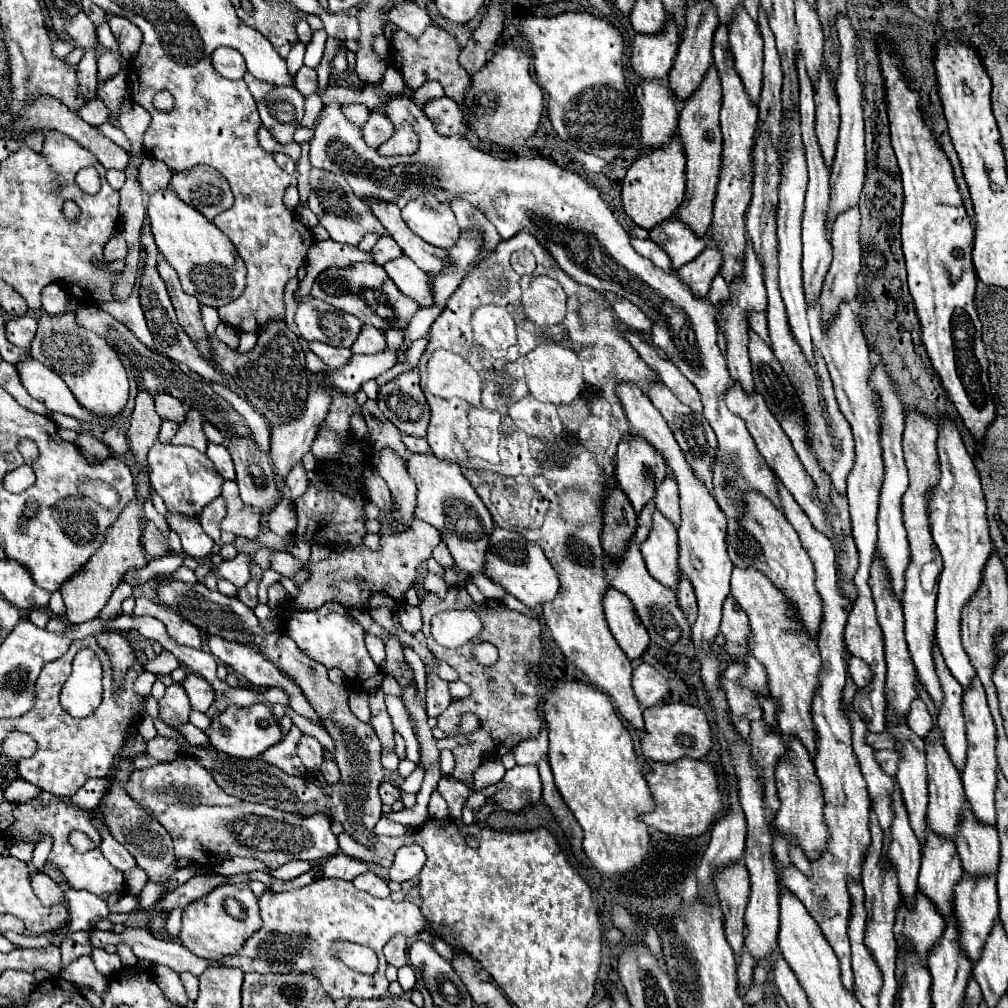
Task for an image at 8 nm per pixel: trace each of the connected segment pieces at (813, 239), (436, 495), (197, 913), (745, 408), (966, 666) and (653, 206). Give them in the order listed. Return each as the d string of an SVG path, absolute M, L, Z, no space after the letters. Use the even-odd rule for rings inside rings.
M801 55L797 57L797 71L799 71L799 123L801 123L801 137L805 145L807 165L809 165L809 187L807 187L807 199L805 199L805 215L803 215L803 289L807 297L807 305L811 305L817 295L821 293L823 279L829 271L831 263L831 243L825 239L825 211L829 207L829 169L823 163L819 143L815 137L815 103L813 103L813 85L807 77L805 65L801 61Z
M433 453L425 455L407 455L409 475L417 483L417 507L415 519L421 519L433 525L447 549L451 551L455 565L471 575L483 571L485 551L489 545L489 535L493 531L493 519L471 487L471 483L461 475L461 469L453 461L439 461Z
M227 883L223 887L213 889L205 897L189 903L183 909L183 929L179 933L179 941L197 957L209 961L221 961L227 955L237 955L245 941L261 929L259 903L247 883ZM227 901L237 901L237 915L227 911Z
M733 381L733 385L731 385L731 387L727 389L727 393L725 393L725 403L727 403L729 411L733 411L735 415L739 415L739 417L745 421L745 425L747 425L747 429L749 429L749 433L751 433L751 437L753 437L753 441L755 441L759 453L761 453L761 457L765 459L765 463L769 465L769 469L781 479L781 483L787 487L787 491L795 497L795 501L803 507L803 511L805 511L807 517L811 519L813 527L819 527L829 539L833 539L831 527L825 523L823 511L813 503L813 481L809 481L809 477L805 475L805 469L801 467L801 461L797 459L797 455L795 455L795 451L793 451L793 447L791 447L791 443L789 443L789 437L787 437L785 431L781 429L781 425L777 423L777 419L773 417L773 413L767 409L763 397L761 397L757 391L747 393L747 391L741 387L741 383Z
M943 413L937 421L937 455L939 455L939 481L927 493L929 507L929 527L935 545L943 557L943 571L939 575L939 597L937 597L937 643L945 657L945 663L951 675L965 687L977 677L973 665L969 663L965 649L961 647L961 609L981 585L983 567L991 555L991 537L985 517L985 497L981 491L979 473L973 465L971 455L967 453L963 439L957 431L957 425L951 415Z
M673 139L669 145L641 155L631 165L623 181L621 199L623 209L631 217L631 221L649 231L651 227L663 223L673 215L675 207L679 207L683 201L683 193L685 193L685 153L681 149L681 143Z

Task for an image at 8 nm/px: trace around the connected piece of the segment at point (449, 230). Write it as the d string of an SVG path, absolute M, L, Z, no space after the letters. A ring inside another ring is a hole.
M425 193L413 199L413 203L407 203L401 209L401 217L415 235L435 247L449 249L459 239L461 229L453 219L453 211L447 203L437 201L433 193Z

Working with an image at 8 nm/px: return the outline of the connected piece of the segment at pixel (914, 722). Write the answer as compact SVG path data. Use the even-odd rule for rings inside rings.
M913 699L913 703L911 703L911 711L907 715L907 725L919 737L925 737L929 733L929 729L933 727L931 715L929 715L927 707L919 699Z

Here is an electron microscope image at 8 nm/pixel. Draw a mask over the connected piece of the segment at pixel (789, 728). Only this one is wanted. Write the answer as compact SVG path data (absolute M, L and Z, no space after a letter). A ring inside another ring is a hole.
M735 567L731 575L731 595L737 599L737 603L743 607L743 611L749 617L749 625L753 633L751 653L767 671L769 693L773 695L773 699L781 703L777 717L783 737L787 737L787 741L793 735L799 737L799 741L807 747L809 755L813 757L817 747L815 747L815 731L811 721L811 699L819 685L817 673L821 669L817 643L811 639L801 619L795 619L797 611L793 603L769 581L767 575L753 569L745 571Z

